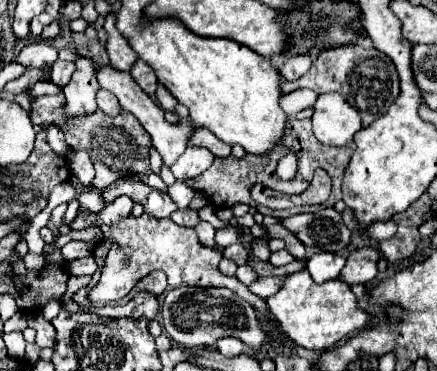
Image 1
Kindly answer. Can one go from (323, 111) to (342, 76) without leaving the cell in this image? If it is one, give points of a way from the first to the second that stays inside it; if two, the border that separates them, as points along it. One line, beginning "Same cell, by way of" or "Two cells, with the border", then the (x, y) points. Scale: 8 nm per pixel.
Two cells, with the border (319, 95), (327, 94), (328, 92), (337, 92), (339, 95), (342, 95), (358, 111), (363, 127)

